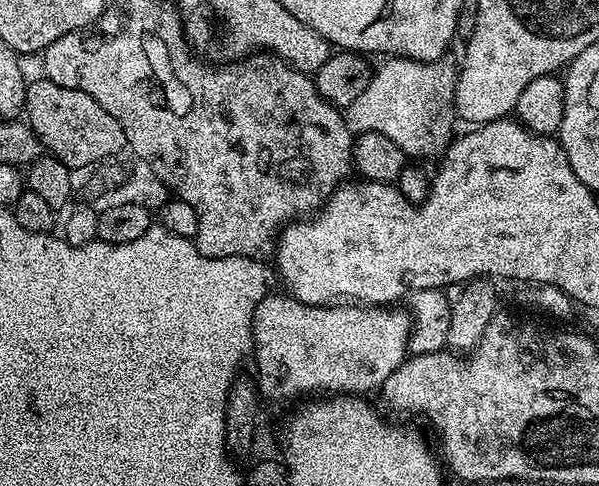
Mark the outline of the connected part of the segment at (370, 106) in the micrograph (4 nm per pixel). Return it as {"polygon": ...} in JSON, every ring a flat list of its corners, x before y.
{"polygon":[[390,57,370,74,368,87,344,110,351,134,375,132,396,143,407,157,435,157,446,151,455,132,454,82,456,65,450,59,413,61]]}

